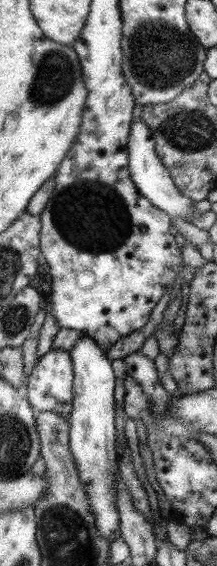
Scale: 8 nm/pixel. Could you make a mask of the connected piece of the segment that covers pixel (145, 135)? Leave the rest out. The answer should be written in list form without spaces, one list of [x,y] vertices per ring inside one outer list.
[[[141,118],[132,122],[132,133],[127,146],[130,157],[127,171],[130,172],[132,180],[136,182],[137,189],[140,190],[142,195],[148,198],[157,209],[168,213],[171,220],[191,222],[193,215],[199,215],[195,212],[192,198],[181,193],[172,174],[169,173],[167,166],[161,161],[159,154],[156,152],[156,141],[152,130],[148,128],[148,125],[145,125]]]

